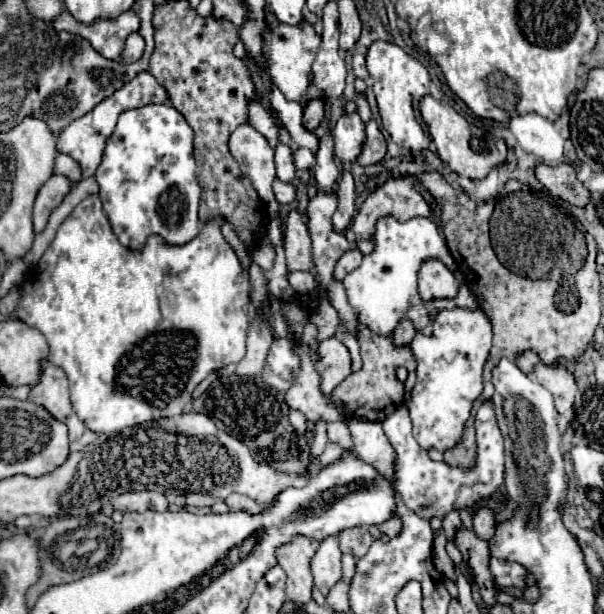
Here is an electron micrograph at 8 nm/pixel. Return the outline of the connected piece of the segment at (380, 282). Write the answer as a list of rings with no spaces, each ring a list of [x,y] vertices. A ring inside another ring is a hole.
[[[384,216],[376,222],[376,230],[372,234],[374,248],[370,254],[364,254],[362,264],[352,270],[344,280],[346,296],[350,306],[360,318],[360,324],[368,326],[378,336],[392,336],[396,326],[406,318],[412,322],[414,330],[420,334],[430,336],[432,334],[432,322],[442,310],[450,308],[466,308],[466,310],[478,310],[478,302],[470,288],[462,284],[458,294],[454,298],[442,298],[442,300],[428,300],[424,302],[418,294],[416,274],[420,268],[420,262],[424,258],[440,258],[450,270],[456,270],[456,262],[440,236],[436,224],[428,218],[412,218],[408,222],[398,222],[392,216]]]

